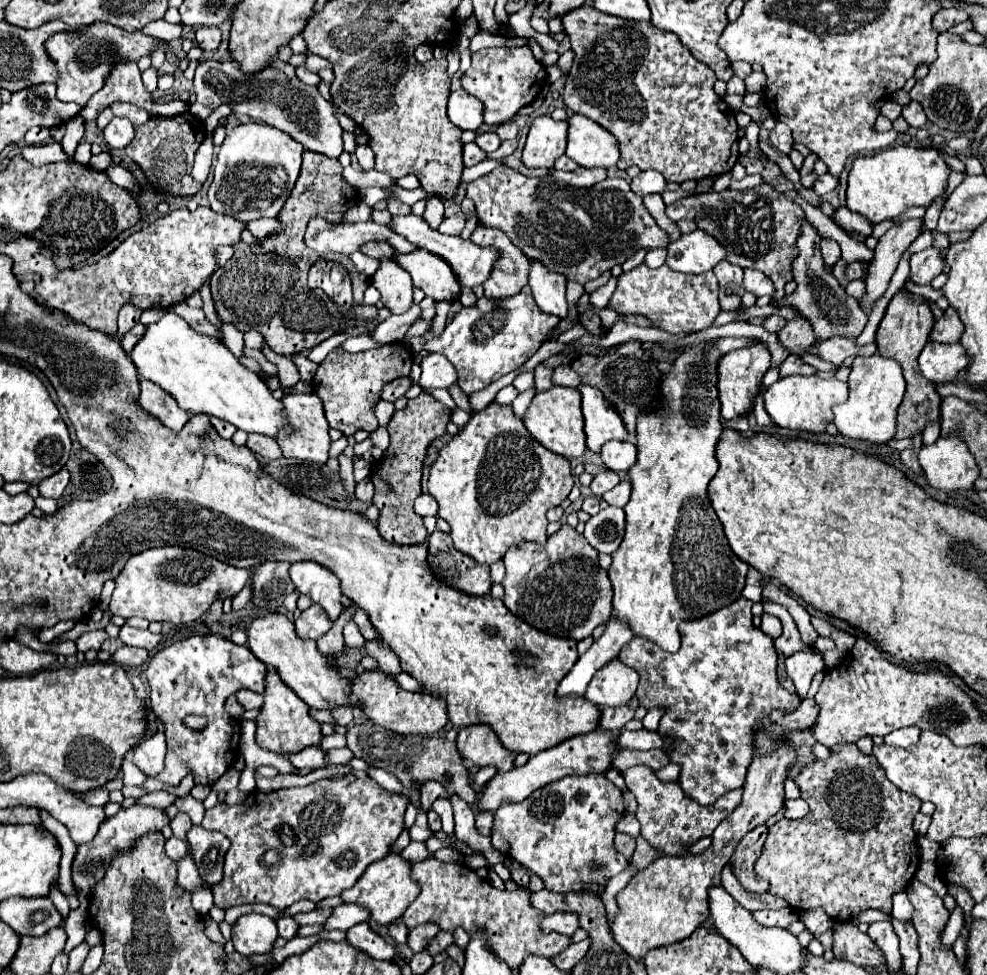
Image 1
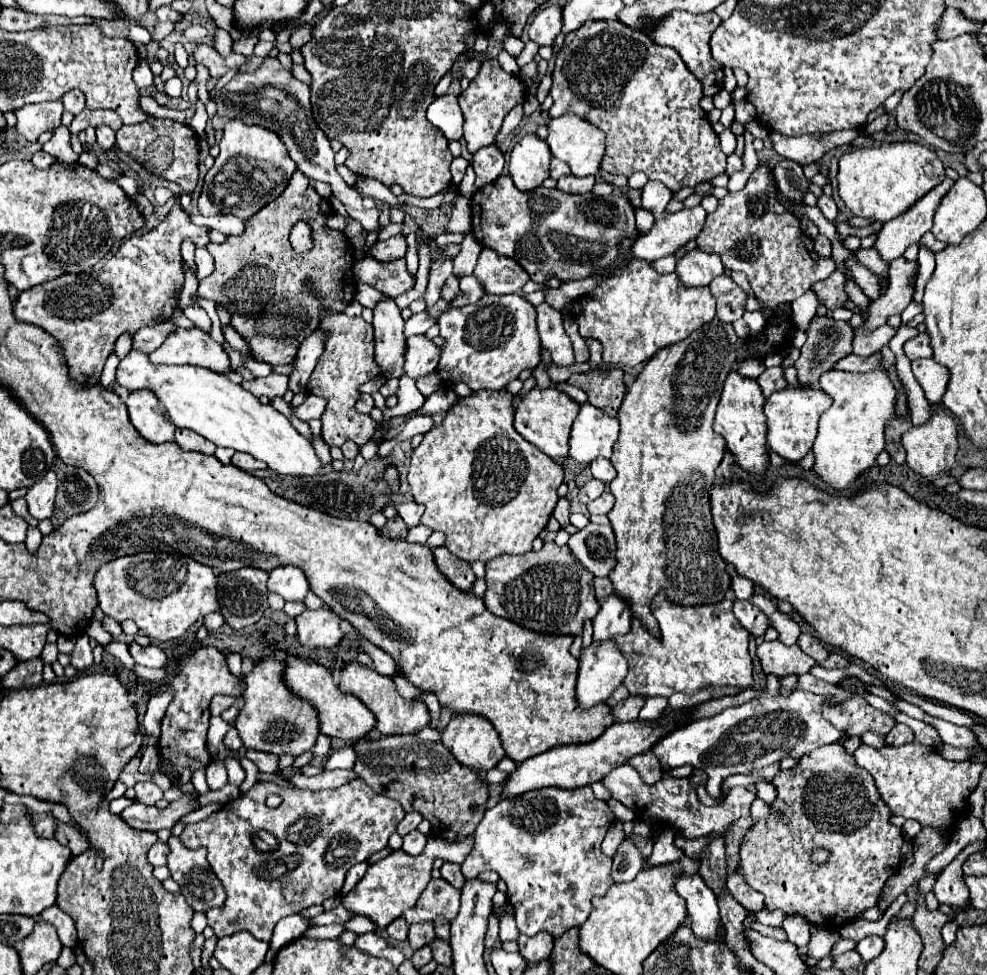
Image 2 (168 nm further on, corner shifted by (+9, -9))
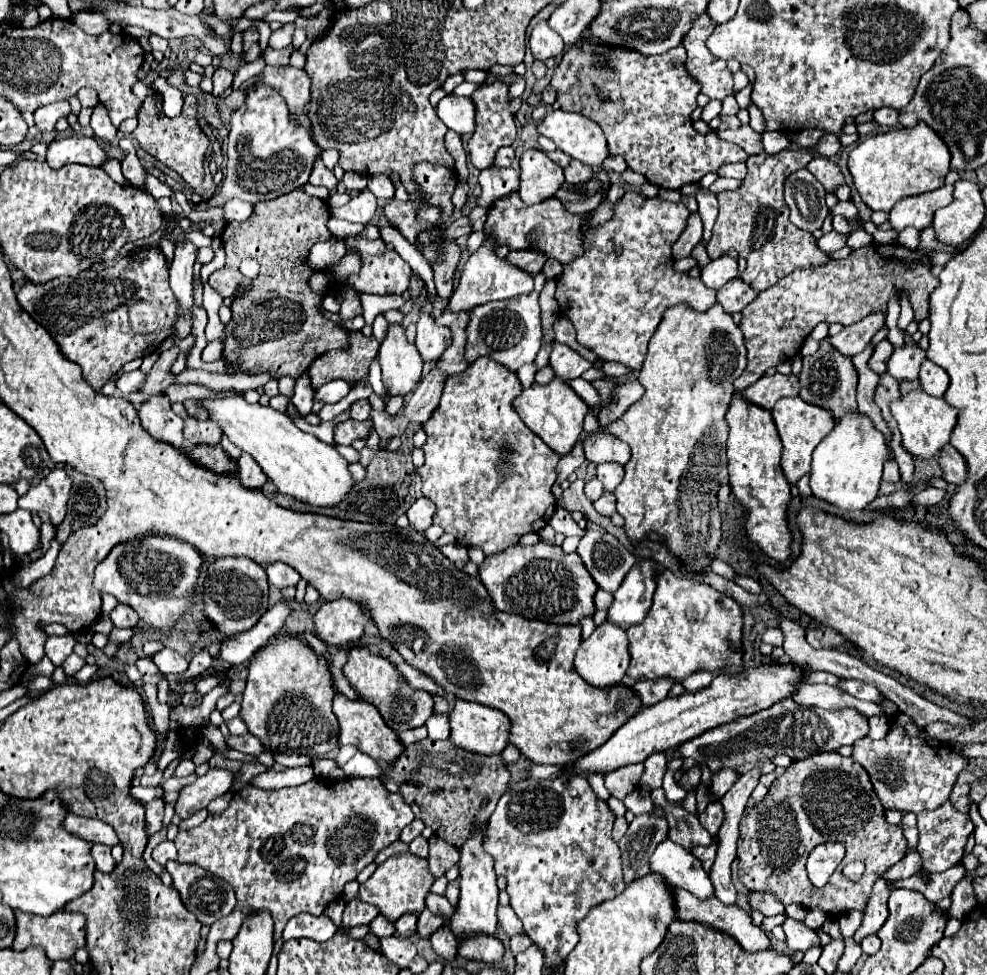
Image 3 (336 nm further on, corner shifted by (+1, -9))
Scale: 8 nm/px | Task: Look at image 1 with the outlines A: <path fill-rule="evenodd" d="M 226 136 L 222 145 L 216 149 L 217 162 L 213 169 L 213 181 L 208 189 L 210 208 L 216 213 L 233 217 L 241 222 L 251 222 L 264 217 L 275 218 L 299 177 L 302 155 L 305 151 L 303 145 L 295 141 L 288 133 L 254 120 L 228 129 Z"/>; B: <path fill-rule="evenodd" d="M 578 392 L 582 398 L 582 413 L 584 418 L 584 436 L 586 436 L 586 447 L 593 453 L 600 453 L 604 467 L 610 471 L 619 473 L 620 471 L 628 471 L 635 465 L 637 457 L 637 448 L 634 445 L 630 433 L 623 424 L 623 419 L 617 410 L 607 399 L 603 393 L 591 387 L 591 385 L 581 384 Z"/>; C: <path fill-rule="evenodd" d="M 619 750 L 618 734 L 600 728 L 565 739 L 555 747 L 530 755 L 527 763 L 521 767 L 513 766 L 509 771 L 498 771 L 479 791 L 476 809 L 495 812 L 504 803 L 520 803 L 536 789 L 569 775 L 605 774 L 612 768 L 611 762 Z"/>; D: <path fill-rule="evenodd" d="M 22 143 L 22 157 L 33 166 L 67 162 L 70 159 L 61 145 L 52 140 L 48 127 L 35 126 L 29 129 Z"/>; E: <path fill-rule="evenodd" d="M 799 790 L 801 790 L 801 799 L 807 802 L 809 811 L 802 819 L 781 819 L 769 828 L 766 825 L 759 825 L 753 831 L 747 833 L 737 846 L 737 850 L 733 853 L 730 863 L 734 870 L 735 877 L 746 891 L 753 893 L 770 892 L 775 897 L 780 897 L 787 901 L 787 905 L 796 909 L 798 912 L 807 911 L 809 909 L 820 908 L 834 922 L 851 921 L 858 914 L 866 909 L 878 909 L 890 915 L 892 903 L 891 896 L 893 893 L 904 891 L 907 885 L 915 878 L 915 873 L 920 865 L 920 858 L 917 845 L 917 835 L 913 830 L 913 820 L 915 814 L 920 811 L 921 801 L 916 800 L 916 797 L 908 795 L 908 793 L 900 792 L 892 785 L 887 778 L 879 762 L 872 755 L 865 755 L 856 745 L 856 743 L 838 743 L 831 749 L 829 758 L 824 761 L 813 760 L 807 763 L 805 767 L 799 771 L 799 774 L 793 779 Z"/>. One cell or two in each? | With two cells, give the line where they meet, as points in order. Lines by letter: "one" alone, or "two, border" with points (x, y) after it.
A: one
B: two, border (630, 440), (611, 439), (600, 449), (600, 452)
C: one
D: two, border (52, 140), (44, 143), (23, 145)
E: two, border (768, 828), (760, 854), (754, 864), (754, 871), (767, 882), (769, 891)

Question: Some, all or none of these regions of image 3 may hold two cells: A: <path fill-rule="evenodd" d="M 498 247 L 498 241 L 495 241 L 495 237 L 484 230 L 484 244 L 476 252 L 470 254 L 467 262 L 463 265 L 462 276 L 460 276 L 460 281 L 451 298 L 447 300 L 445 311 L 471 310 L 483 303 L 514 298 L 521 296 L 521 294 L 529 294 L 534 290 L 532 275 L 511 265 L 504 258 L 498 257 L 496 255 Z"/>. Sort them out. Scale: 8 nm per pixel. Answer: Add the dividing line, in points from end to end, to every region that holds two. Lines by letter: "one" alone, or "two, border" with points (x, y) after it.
A: one

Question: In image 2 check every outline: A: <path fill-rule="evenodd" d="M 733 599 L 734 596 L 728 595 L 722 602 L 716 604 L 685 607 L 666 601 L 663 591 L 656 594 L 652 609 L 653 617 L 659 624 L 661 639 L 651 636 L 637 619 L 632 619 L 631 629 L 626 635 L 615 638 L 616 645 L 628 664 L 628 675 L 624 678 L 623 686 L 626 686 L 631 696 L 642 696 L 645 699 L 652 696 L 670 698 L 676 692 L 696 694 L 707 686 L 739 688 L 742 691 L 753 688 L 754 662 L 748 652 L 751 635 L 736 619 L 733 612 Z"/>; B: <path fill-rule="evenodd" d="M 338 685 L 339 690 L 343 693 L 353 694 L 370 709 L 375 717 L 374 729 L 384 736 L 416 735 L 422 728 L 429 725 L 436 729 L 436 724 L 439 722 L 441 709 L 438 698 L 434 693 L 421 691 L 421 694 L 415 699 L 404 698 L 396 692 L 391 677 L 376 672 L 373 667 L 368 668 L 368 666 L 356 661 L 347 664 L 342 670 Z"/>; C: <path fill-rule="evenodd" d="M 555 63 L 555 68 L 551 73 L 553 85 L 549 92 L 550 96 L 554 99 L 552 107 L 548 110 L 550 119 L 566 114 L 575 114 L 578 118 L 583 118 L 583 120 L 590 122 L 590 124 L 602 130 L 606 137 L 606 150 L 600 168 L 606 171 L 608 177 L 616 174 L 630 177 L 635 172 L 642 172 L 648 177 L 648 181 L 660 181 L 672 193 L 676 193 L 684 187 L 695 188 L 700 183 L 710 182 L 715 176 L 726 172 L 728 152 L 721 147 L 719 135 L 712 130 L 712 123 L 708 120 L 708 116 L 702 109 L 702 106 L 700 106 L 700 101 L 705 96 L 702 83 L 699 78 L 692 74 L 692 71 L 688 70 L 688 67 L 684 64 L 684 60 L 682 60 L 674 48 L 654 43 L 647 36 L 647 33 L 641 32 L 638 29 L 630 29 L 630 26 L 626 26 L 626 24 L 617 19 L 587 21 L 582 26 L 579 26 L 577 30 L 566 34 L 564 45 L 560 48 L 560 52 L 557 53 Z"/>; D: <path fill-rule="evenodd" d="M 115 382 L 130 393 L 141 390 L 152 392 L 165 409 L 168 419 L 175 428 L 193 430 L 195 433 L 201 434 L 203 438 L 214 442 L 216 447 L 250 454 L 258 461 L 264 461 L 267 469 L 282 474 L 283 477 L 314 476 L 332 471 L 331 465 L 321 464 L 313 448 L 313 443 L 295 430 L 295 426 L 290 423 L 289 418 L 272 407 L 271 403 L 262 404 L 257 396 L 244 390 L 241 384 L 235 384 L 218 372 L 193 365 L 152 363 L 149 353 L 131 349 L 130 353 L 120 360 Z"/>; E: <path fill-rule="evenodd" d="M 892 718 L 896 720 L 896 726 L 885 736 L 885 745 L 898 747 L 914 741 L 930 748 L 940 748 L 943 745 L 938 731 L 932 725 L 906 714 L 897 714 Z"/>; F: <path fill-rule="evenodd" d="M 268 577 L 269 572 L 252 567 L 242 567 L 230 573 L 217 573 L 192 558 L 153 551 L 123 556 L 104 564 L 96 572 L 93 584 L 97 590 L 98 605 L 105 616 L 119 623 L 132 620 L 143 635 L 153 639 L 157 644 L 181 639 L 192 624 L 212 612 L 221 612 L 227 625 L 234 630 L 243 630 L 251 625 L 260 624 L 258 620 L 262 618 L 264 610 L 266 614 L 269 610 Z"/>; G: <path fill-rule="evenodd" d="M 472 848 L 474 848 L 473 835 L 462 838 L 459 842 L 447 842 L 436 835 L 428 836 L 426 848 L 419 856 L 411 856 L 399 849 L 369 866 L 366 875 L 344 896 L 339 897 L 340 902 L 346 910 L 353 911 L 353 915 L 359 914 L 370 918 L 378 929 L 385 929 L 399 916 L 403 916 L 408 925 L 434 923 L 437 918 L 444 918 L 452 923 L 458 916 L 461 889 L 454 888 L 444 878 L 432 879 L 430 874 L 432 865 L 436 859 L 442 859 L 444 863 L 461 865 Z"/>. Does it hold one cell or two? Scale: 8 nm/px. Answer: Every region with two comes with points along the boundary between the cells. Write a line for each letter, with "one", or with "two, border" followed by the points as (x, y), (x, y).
A: one
B: two, border (414, 699), (420, 701), (429, 711), (430, 725)
C: one
D: one
E: two, border (896, 723), (905, 723), (912, 730), (915, 740)
F: two, border (219, 573), (217, 575), (219, 611)
G: two, border (432, 879), (419, 897), (403, 915)

